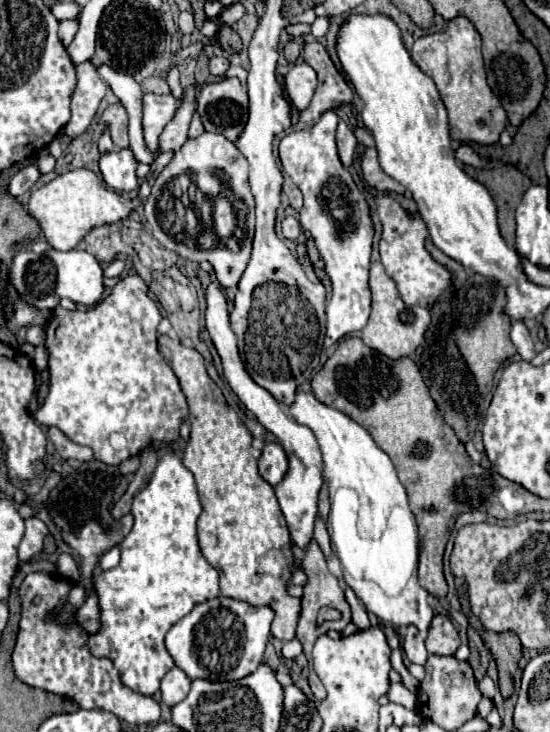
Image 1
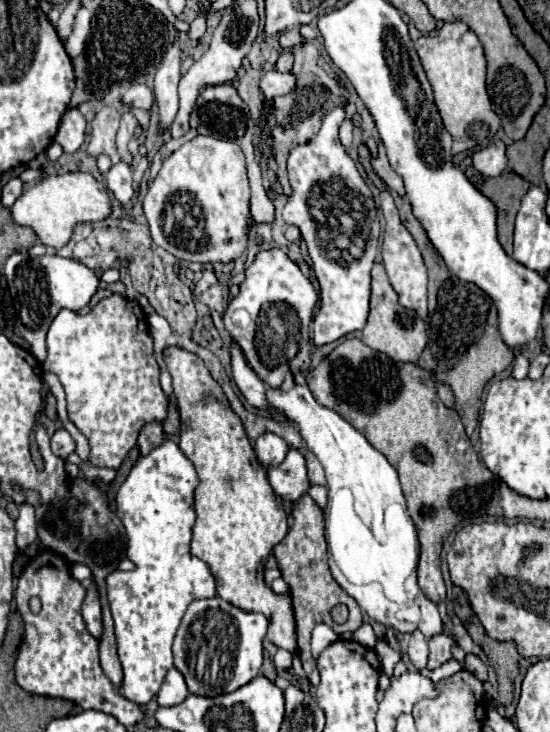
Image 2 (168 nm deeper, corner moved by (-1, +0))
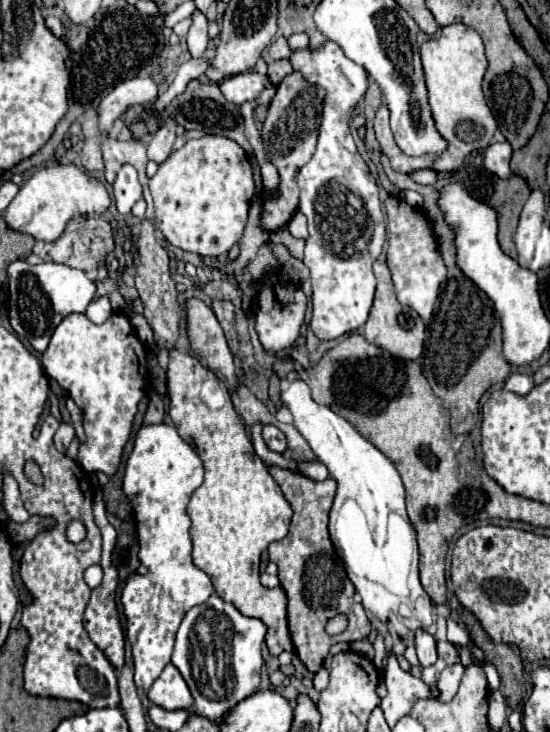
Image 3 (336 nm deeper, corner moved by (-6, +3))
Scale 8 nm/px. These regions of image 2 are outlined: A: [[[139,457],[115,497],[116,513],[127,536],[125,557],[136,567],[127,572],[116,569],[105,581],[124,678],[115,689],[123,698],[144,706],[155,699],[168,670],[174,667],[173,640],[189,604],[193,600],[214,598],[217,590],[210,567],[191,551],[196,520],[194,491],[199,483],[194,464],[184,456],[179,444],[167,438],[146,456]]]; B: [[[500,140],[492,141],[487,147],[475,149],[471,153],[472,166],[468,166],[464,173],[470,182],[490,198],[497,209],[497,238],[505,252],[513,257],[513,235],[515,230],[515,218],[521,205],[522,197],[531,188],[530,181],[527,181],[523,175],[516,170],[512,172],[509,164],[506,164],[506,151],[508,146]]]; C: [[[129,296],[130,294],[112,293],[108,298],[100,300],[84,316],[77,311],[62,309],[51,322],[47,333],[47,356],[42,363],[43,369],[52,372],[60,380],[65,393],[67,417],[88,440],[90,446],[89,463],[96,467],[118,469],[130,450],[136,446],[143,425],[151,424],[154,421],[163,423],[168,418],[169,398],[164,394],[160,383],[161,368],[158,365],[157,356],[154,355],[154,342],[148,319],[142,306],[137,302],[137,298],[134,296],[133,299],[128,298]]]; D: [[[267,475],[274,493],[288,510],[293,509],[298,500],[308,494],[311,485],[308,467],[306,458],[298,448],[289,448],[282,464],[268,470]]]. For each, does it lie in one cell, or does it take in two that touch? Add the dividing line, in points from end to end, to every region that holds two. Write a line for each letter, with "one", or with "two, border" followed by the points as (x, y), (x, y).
A: one
B: two, border (472, 167), (484, 176), (500, 175), (508, 167)
C: one
D: one

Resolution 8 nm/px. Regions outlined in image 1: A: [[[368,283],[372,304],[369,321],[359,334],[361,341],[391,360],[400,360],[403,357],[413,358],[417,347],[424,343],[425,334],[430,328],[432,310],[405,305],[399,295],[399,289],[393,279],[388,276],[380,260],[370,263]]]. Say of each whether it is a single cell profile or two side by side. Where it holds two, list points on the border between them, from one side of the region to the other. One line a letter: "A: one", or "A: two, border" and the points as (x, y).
A: one

